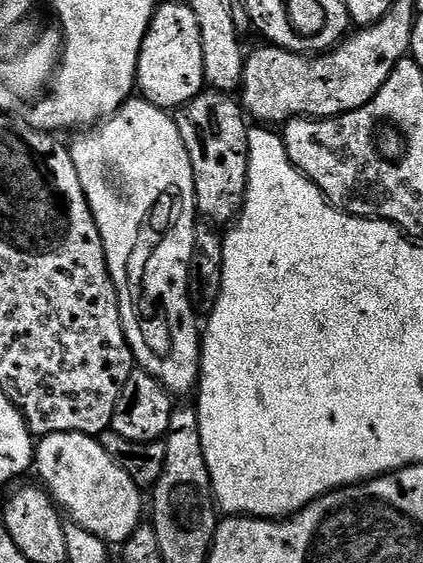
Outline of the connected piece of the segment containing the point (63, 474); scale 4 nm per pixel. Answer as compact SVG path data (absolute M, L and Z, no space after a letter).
M77 432L42 435L35 447L33 470L39 473L42 489L50 494L60 511L74 525L93 532L102 542L125 543L144 521L140 486L129 480L129 472L105 452L98 437Z

